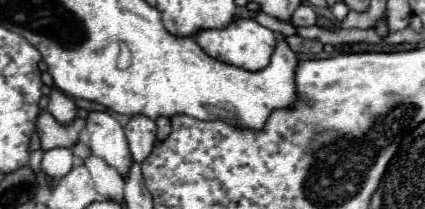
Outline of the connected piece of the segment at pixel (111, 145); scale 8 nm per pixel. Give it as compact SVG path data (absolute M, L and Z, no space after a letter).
M90 112L86 130L90 134L92 154L106 160L106 164L116 168L118 174L126 180L132 166L132 154L118 120L108 112Z

